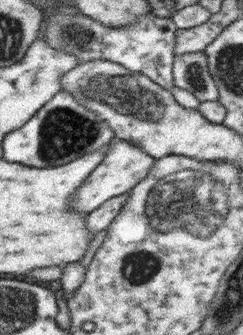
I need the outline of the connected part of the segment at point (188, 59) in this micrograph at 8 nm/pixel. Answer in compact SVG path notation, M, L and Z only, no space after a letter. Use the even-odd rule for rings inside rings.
M203 51L174 55L173 76L174 83L193 93L199 102L219 99L219 89L208 72L208 61Z

